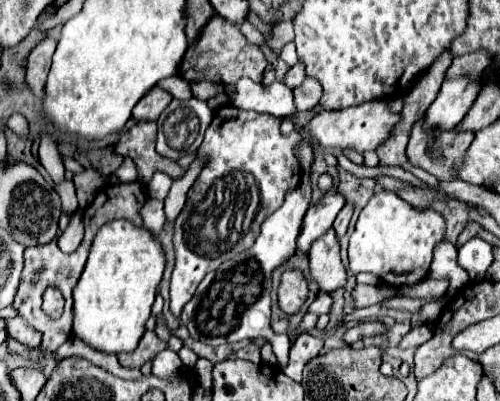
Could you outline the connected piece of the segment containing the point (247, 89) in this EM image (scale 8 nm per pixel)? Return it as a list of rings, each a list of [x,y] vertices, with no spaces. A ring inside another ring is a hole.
[[[240,78],[236,82],[236,96],[232,96],[230,102],[242,110],[268,112],[278,118],[296,114],[292,102],[292,90],[278,80],[274,80],[270,86],[264,88],[248,78]]]

